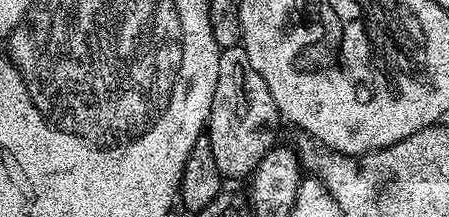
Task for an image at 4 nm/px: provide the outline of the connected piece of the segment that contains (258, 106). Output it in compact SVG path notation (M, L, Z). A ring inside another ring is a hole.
M243 46L223 48L218 61L218 85L214 85L214 101L206 128L210 149L214 149L214 161L218 161L221 176L225 180L242 177L244 179L249 176L255 166L266 157L268 151L277 146L276 130L279 127L282 127L282 120L274 105L274 97L270 97L270 89L266 89L266 81L262 81L254 65L250 65L250 57L246 57Z

